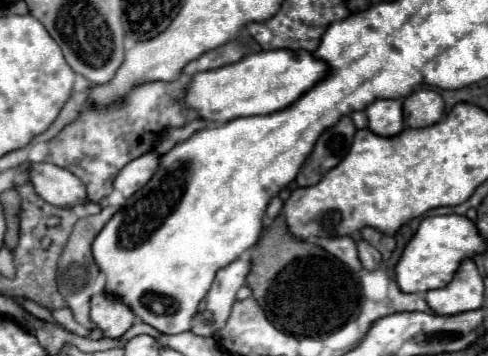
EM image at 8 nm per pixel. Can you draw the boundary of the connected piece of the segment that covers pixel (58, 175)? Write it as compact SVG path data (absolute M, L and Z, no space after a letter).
M33 163L31 183L37 195L55 207L75 207L89 201L85 183L53 163Z

